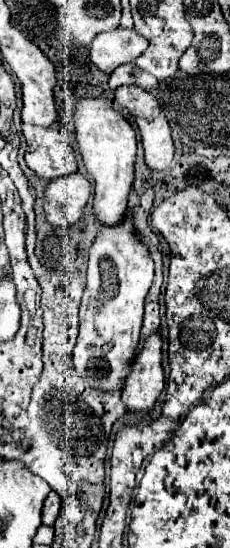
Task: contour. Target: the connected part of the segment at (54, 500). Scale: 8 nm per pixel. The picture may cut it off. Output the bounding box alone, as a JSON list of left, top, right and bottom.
[42,491,60,525]

